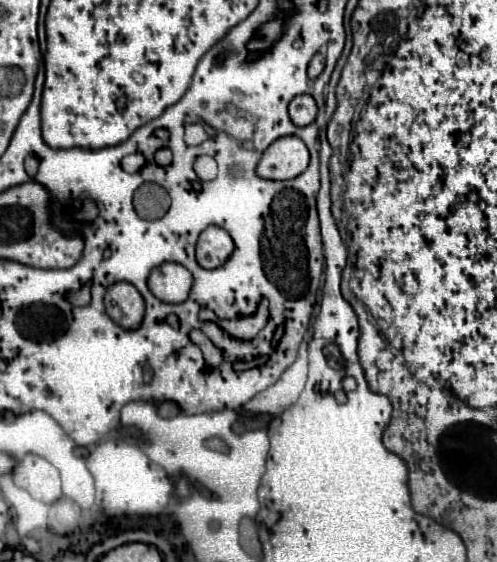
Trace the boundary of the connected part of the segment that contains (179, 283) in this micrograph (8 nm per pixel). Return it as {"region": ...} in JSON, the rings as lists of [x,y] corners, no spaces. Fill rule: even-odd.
{"region":[[[161,263],[147,279],[151,293],[165,303],[183,303],[189,297],[193,277],[179,263]]]}

